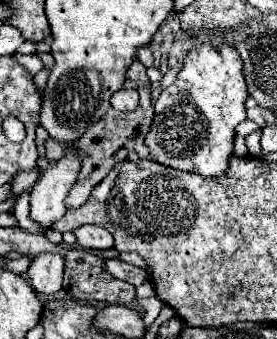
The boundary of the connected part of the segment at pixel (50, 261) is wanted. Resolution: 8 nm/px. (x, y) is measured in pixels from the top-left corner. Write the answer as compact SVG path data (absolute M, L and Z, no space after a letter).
M41 254L33 258L29 282L37 294L55 294L61 290L63 258L57 254Z

